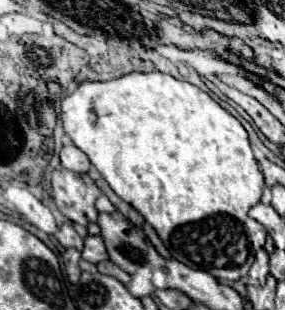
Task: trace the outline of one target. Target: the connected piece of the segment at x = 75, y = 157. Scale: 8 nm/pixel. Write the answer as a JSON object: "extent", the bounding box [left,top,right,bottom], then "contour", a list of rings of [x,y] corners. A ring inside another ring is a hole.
{"extent":[61,146,91,172],"contour":[[[65,146],[61,152],[61,166],[67,168],[67,170],[73,170],[73,172],[87,172],[91,168],[91,162],[89,158],[75,146]]]}

